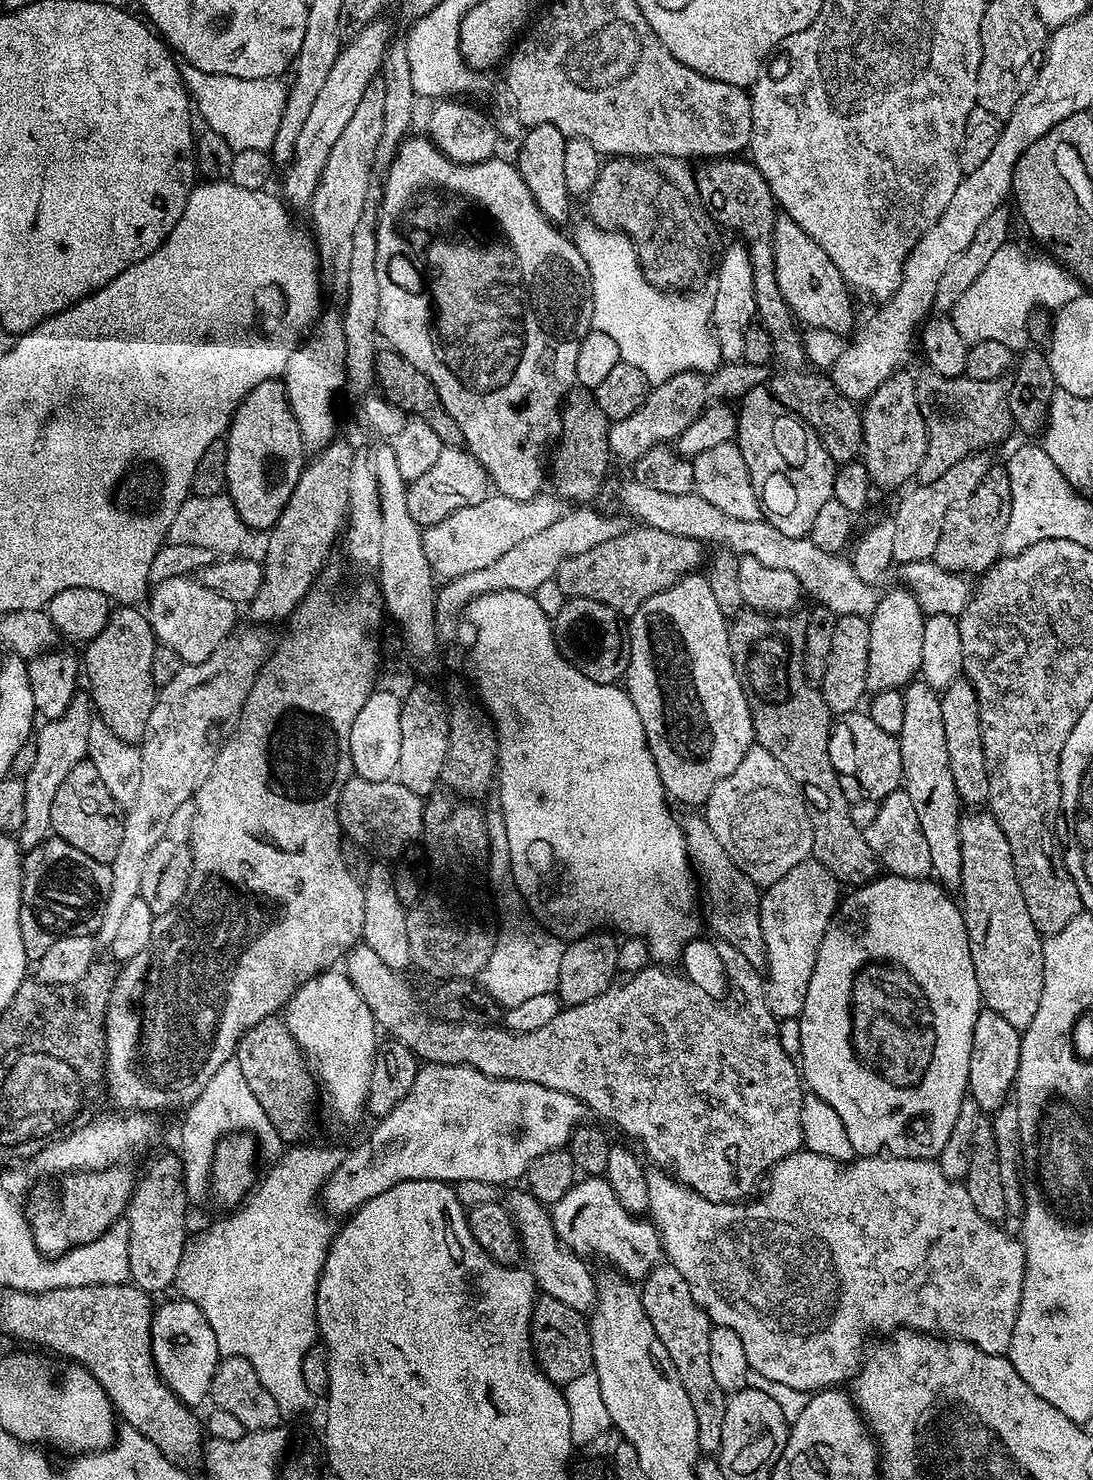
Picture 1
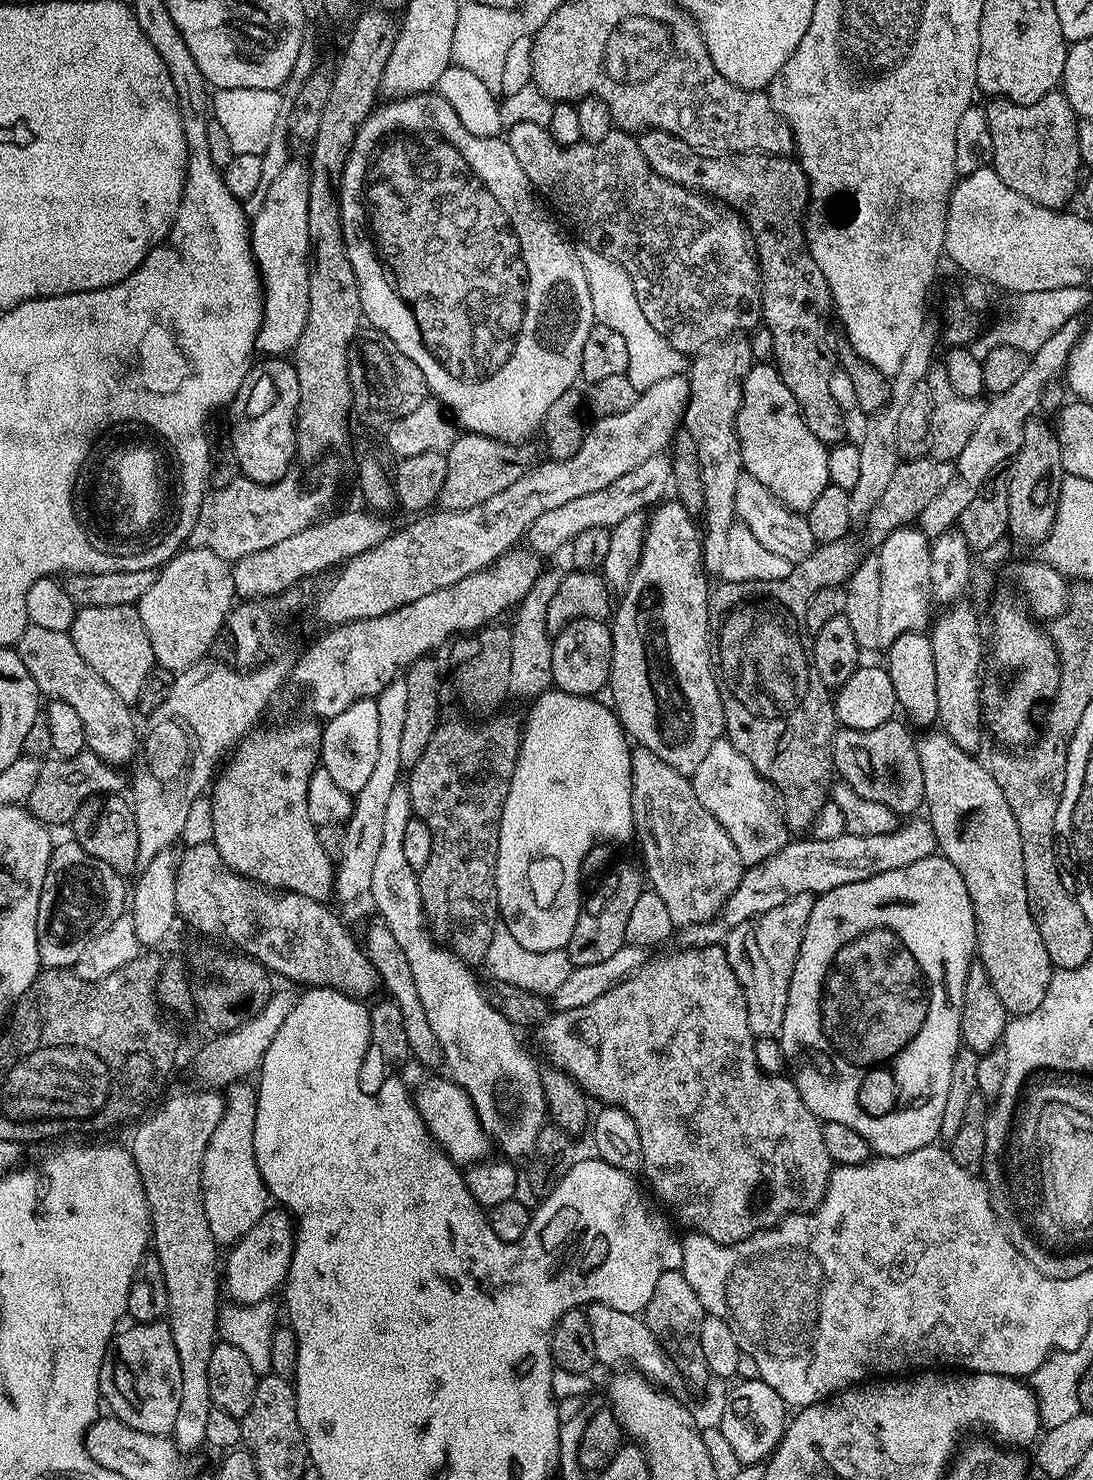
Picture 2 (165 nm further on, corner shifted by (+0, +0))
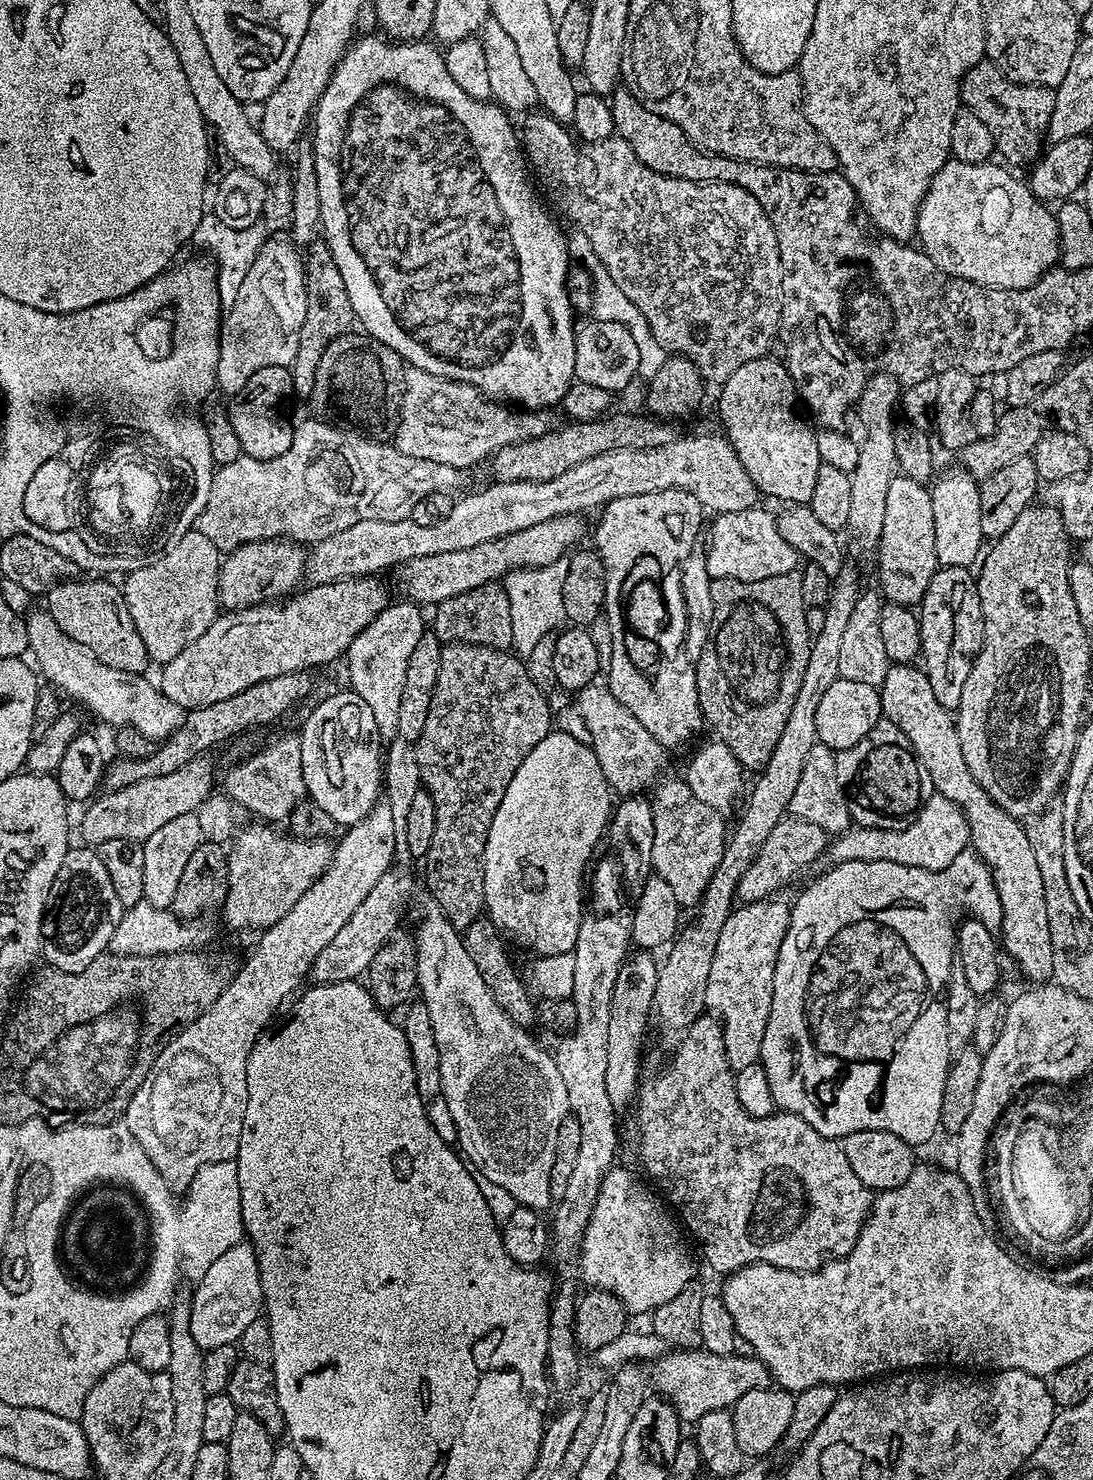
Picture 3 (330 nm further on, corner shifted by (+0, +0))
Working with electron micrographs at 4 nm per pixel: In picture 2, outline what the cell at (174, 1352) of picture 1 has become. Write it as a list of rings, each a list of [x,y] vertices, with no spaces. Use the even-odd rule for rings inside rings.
[[[157,1322],[154,1324],[138,1324],[133,1323],[132,1328],[128,1328],[117,1331],[114,1339],[110,1344],[110,1351],[107,1356],[104,1357],[104,1364],[100,1368],[100,1375],[98,1377],[100,1382],[99,1395],[108,1403],[107,1411],[116,1419],[120,1420],[126,1426],[130,1426],[134,1430],[140,1430],[142,1434],[150,1434],[151,1436],[168,1436],[174,1430],[174,1418],[178,1418],[178,1402],[180,1401],[180,1395],[182,1394],[182,1365],[178,1362],[178,1350],[174,1346],[174,1334],[172,1333],[172,1327],[167,1322]]]

